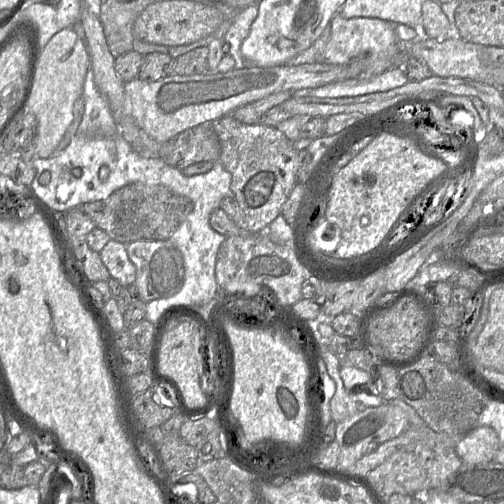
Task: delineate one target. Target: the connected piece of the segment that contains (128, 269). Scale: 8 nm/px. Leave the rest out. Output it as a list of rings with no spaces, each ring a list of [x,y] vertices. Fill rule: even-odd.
[[[110,239],[99,254],[111,278],[117,280],[123,287],[134,283],[136,268],[128,257],[125,244]]]

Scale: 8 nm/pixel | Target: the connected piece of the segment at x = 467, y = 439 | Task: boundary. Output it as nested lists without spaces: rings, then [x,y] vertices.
[[[477,426],[468,432],[455,446],[455,452],[465,464],[478,464],[492,461],[494,453],[500,448],[498,435],[489,426]]]

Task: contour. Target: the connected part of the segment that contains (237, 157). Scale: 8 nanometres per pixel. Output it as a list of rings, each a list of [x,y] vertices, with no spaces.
[[[231,114],[213,122],[213,129],[220,142],[220,162],[231,174],[231,191],[243,215],[243,228],[250,232],[265,231],[265,228],[281,214],[282,206],[297,183],[297,153],[281,131],[262,123],[245,124]]]

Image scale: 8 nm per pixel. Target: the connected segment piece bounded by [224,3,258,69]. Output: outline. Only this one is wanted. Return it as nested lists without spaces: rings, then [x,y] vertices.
[[[258,3],[250,5],[242,10],[239,10],[224,35],[224,41],[229,44],[230,54],[234,58],[235,68],[241,69],[250,66],[249,62],[241,53],[241,45],[244,39],[248,36],[250,27],[258,14]]]

